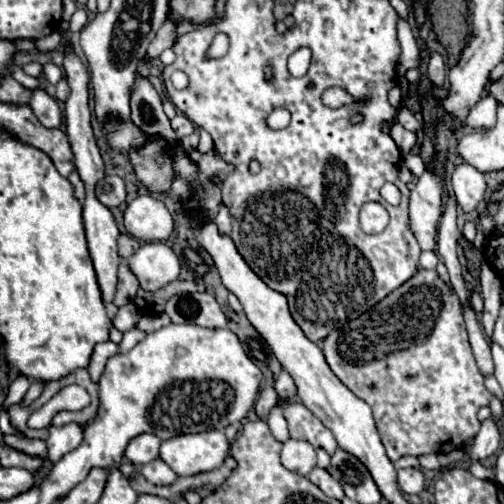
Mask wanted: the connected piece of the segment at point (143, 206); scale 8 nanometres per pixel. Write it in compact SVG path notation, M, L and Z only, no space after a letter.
M138 195L124 211L126 231L144 241L166 241L174 231L174 219L166 205L152 195Z

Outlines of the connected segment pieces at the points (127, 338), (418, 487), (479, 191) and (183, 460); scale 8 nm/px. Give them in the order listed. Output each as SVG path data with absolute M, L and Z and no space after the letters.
M138 329L126 331L126 333L124 333L124 339L122 339L122 343L120 343L120 351L124 353L124 351L132 349L140 339L144 339L144 335L146 335L146 333L142 333L142 331L138 331Z
M400 469L398 485L406 495L418 495L424 489L424 475L420 469Z
M462 163L454 169L452 187L454 187L454 195L458 199L458 205L464 211L474 211L478 207L478 203L484 199L486 189L488 189L484 175L468 163Z
M204 431L196 435L178 435L176 439L162 441L160 445L160 459L176 473L176 475L196 475L204 471L212 471L220 467L220 463L226 459L226 453L230 449L230 443L222 431Z

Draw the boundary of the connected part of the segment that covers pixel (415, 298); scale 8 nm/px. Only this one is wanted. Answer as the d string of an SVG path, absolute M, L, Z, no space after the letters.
M420 269L410 281L400 285L370 311L362 313L346 327L332 331L322 341L322 351L334 375L372 407L390 461L398 461L404 455L450 453L478 433L480 421L476 413L480 407L488 405L490 391L484 387L484 375L478 371L470 349L460 301L454 291L442 283L436 271Z

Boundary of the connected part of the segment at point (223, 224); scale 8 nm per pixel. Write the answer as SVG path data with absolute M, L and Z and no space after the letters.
M220 205L218 215L216 215L216 225L218 225L220 233L230 235L230 229L232 229L232 217L230 217L230 213L228 213L228 207L226 207L226 205Z

